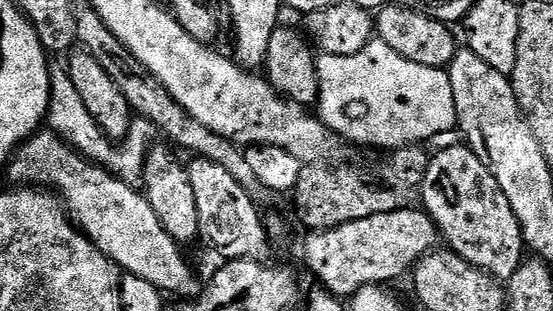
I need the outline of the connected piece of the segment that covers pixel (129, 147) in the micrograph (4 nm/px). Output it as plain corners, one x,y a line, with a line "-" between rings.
53,54
49,60
49,73
51,75
51,101
48,108
47,124
51,132
59,134
68,144
80,152
93,164
103,166
109,173
114,174
127,185
137,186
143,182
145,159
148,150
152,147
158,135
156,125
145,118
135,118
127,136
121,142
113,142
106,136
96,119
86,108
81,95
70,81
68,71
69,56
67,54

